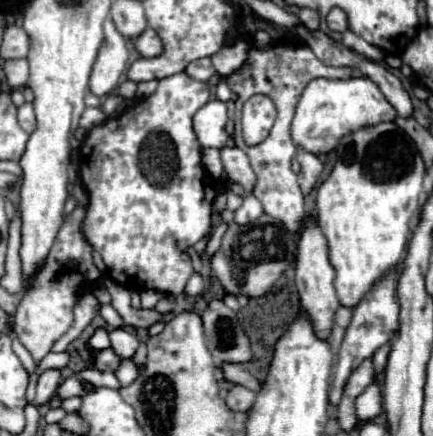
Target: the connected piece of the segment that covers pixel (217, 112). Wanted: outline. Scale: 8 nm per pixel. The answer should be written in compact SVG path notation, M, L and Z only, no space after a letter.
M210 100L194 116L194 132L202 148L224 148L228 142L226 134L228 112L222 100Z

